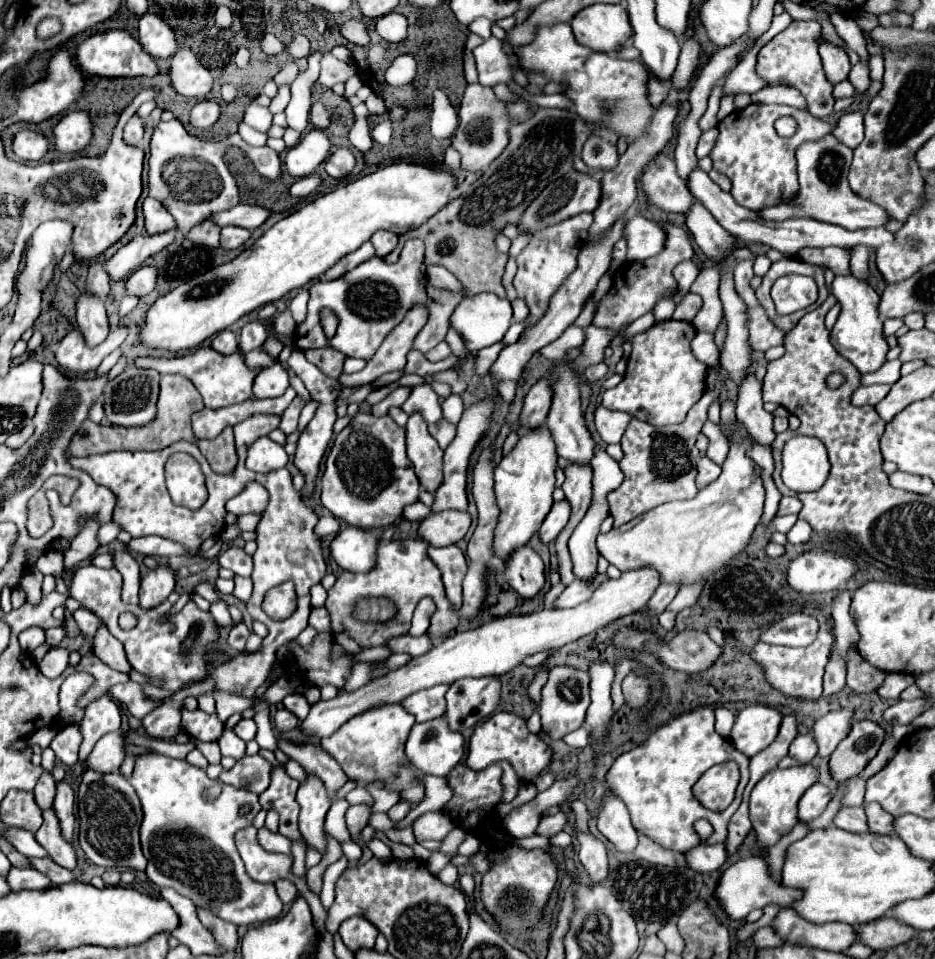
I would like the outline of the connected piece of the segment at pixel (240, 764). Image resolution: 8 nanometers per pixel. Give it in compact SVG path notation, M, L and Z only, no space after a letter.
M259 754L243 756L231 770L223 770L219 780L235 788L245 788L261 794L271 784L271 768L273 764Z

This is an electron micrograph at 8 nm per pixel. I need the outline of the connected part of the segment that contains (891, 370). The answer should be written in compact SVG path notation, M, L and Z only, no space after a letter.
M891 360L887 362L883 368L879 368L873 374L865 374L861 378L861 386L869 386L869 384L895 384L899 380L899 368L901 368L901 360Z

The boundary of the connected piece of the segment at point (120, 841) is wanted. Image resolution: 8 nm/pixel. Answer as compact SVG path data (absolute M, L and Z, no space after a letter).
M87 770L77 790L79 806L79 846L85 856L103 868L133 868L145 870L147 858L139 846L139 826L143 818L139 796L133 784L123 774L101 774Z

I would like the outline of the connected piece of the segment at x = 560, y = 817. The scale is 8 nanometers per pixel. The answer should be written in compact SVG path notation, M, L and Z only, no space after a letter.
M557 814L557 816L545 816L539 822L537 832L545 834L545 836L555 836L559 830L563 830L569 824L569 816L567 814Z

